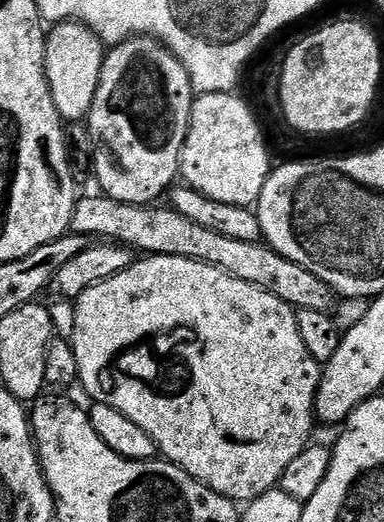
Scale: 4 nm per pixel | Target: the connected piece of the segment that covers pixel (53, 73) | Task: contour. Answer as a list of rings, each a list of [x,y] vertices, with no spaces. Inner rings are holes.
[[[62,21],[48,30],[45,39],[45,74],[51,87],[51,99],[62,122],[81,123],[95,103],[99,75],[105,62],[106,46],[79,21]]]

